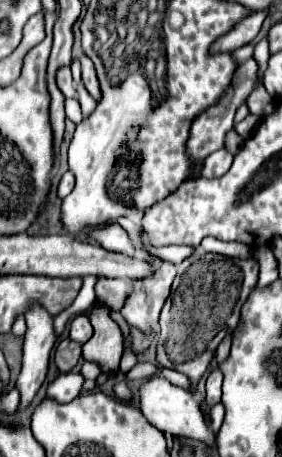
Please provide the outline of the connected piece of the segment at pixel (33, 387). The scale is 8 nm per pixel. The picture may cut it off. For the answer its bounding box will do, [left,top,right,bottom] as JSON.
[16,304,56,410]

